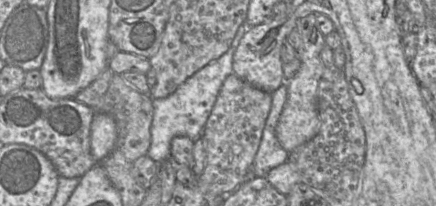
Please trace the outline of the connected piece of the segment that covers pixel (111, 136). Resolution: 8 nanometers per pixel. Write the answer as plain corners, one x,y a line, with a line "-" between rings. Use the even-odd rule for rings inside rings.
95,113
91,122
91,153
98,163
110,154
117,140
117,126
112,116

